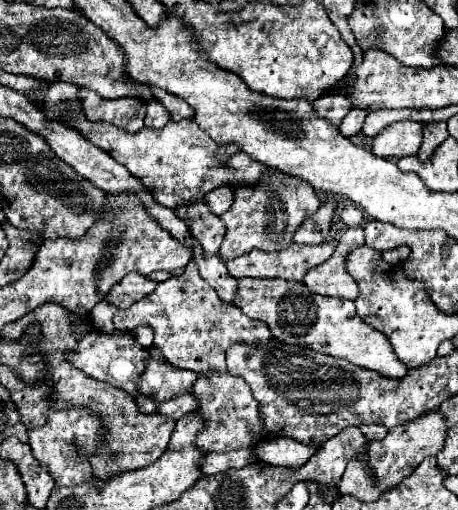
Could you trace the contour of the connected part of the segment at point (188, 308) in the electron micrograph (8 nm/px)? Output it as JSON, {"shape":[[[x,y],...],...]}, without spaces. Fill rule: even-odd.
{"shape":[[[188,262],[182,276],[172,276],[160,282],[152,294],[132,304],[128,310],[118,310],[114,314],[114,326],[120,332],[132,332],[138,326],[150,326],[154,330],[154,344],[176,368],[192,370],[196,374],[224,372],[226,370],[226,350],[236,344],[266,344],[272,334],[268,326],[260,320],[244,316],[234,304],[226,304],[208,288],[206,280],[196,272],[196,264]]]}

